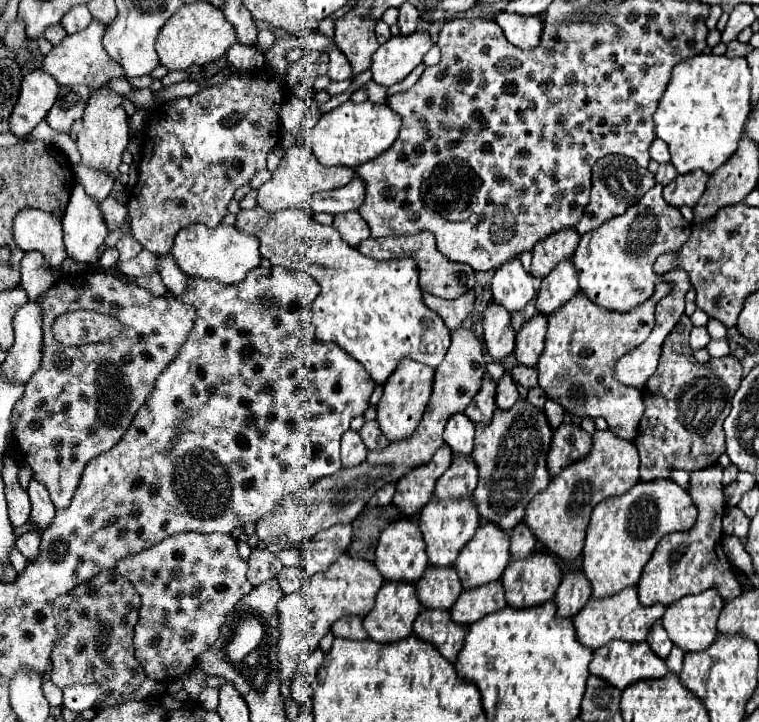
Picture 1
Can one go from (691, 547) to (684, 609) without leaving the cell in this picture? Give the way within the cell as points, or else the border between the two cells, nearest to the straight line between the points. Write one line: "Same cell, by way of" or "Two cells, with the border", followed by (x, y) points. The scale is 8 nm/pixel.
Two cells, with the border (666, 606), (671, 605), (674, 601), (679, 601), (682, 597), (705, 592), (711, 588), (716, 588), (717, 592), (720, 592), (721, 600), (725, 602)

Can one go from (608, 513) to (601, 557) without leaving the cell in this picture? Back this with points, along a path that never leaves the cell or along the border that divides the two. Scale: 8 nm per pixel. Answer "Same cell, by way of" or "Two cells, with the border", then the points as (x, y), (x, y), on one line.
Same cell, by way of (608, 536), (595, 554)

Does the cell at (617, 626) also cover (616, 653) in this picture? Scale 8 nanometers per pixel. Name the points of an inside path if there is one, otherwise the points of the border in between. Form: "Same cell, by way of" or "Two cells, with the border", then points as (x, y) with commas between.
Two cells, with the border (594, 651), (602, 647), (602, 645), (607, 645), (611, 643), (613, 640), (624, 640), (626, 643), (629, 644), (639, 644), (646, 641)

